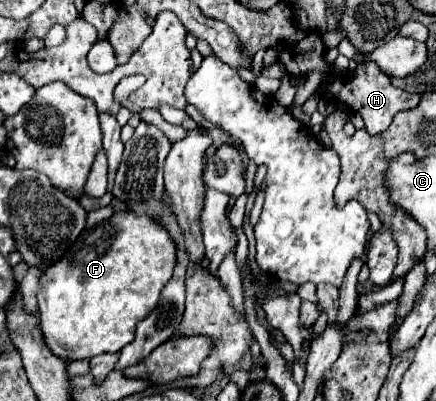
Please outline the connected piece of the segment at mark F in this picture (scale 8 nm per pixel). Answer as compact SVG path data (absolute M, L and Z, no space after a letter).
M114 212L112 218L82 230L74 246L54 266L42 270L38 290L38 312L44 344L54 356L72 360L88 360L104 352L120 352L122 346L134 340L136 324L154 310L160 298L160 290L172 278L176 264L176 242L162 224L148 216L136 216L134 212Z

